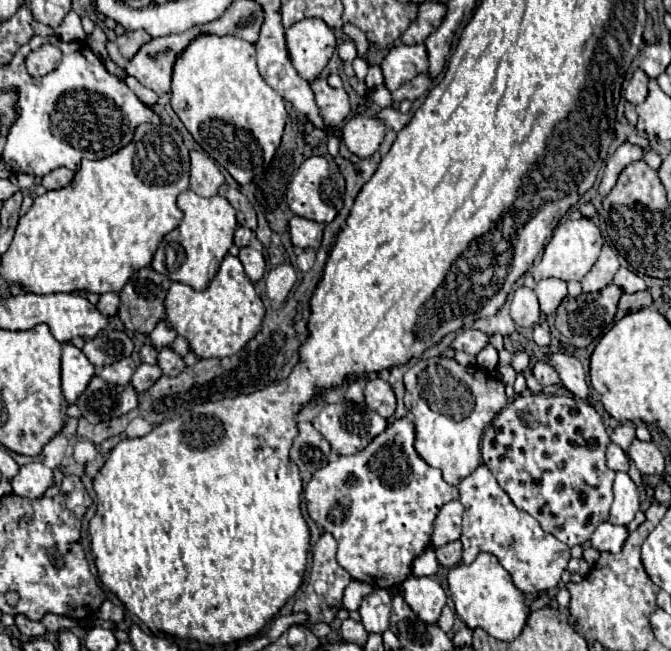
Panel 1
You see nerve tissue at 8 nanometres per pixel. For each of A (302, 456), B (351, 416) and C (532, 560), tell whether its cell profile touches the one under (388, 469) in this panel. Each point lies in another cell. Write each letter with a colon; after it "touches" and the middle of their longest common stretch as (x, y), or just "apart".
A: touches (318, 469)
B: touches (366, 445)
C: touches (458, 492)

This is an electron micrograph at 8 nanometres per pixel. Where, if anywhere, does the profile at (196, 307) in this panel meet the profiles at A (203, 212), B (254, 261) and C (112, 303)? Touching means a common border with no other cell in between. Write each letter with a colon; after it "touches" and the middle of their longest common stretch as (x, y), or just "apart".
A: touches (217, 270)
B: touches (245, 271)
C: apart

